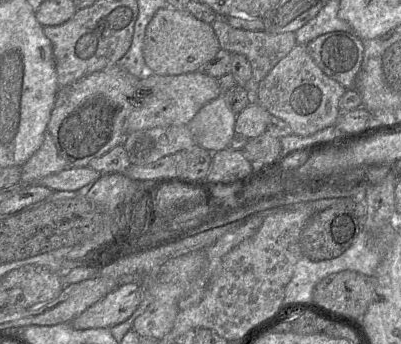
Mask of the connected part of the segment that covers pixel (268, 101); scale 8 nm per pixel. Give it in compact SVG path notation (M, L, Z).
M297 44L259 83L254 102L266 109L275 119L286 123L292 132L299 136L309 136L335 125L341 114L340 99L347 89L327 76L313 61L305 45Z

